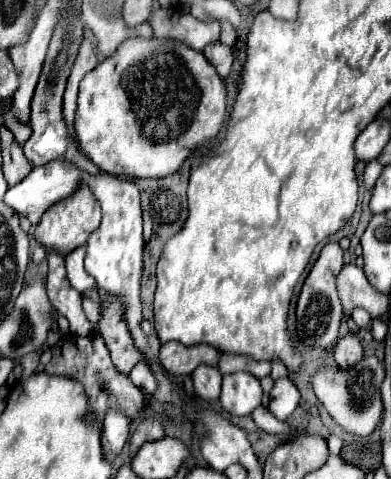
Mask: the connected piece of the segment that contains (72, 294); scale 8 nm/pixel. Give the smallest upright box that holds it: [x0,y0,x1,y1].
[46,252,92,336]

